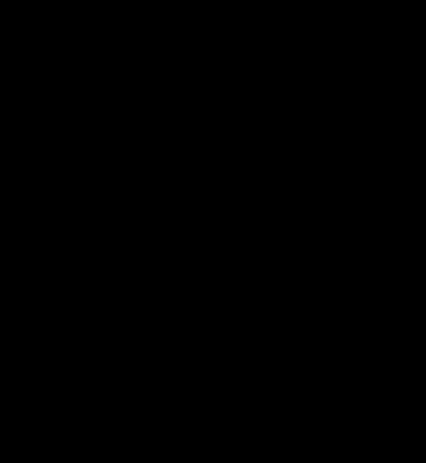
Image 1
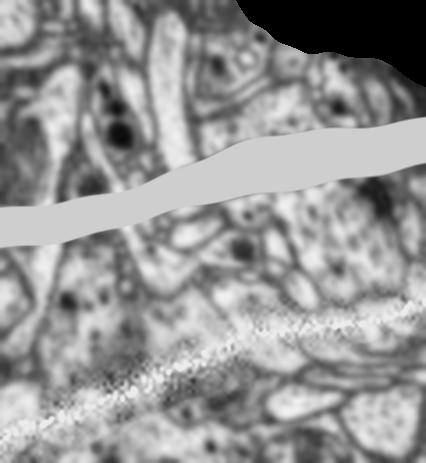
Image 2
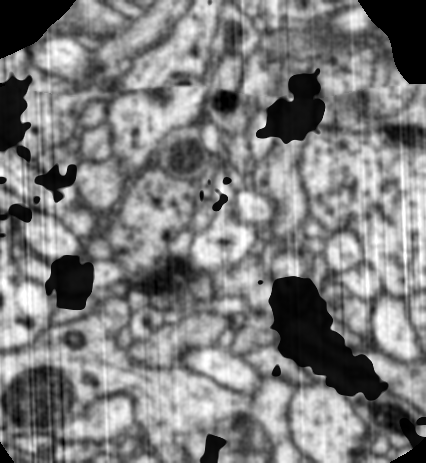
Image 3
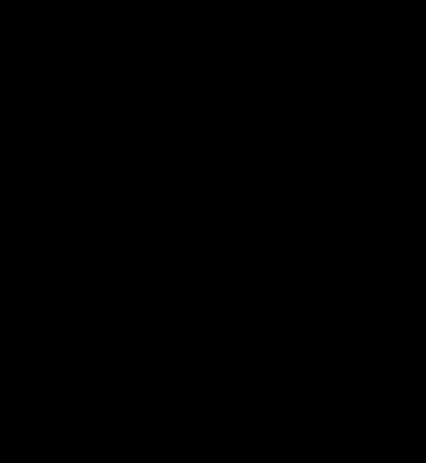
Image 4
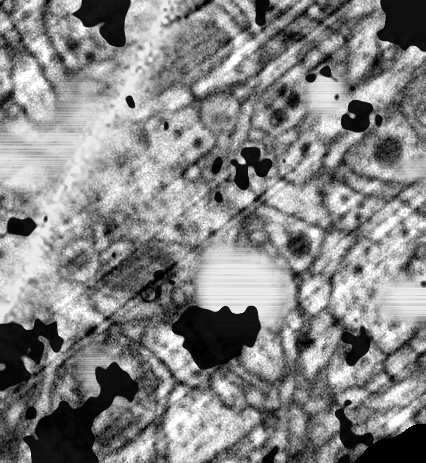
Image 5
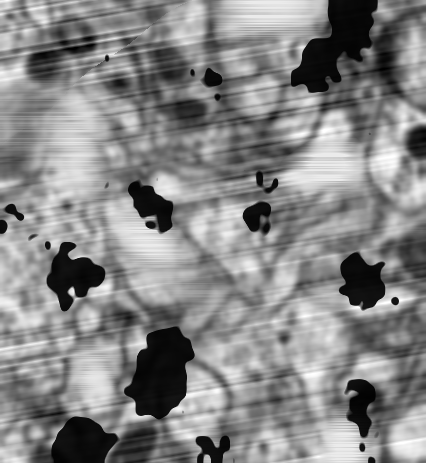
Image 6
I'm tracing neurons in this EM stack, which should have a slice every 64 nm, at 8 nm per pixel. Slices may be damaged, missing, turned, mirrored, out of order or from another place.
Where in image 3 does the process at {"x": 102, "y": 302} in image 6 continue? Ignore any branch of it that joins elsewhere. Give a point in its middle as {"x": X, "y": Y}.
{"x": 343, "y": 252}

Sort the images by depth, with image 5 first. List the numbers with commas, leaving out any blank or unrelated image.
5, 2, 3, 6

